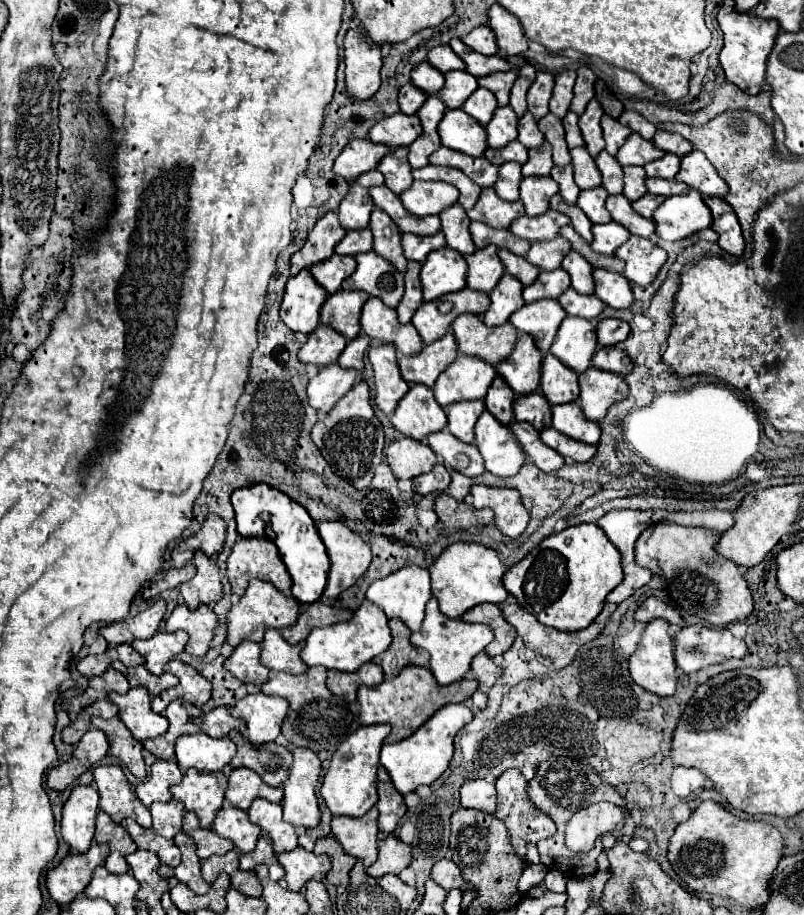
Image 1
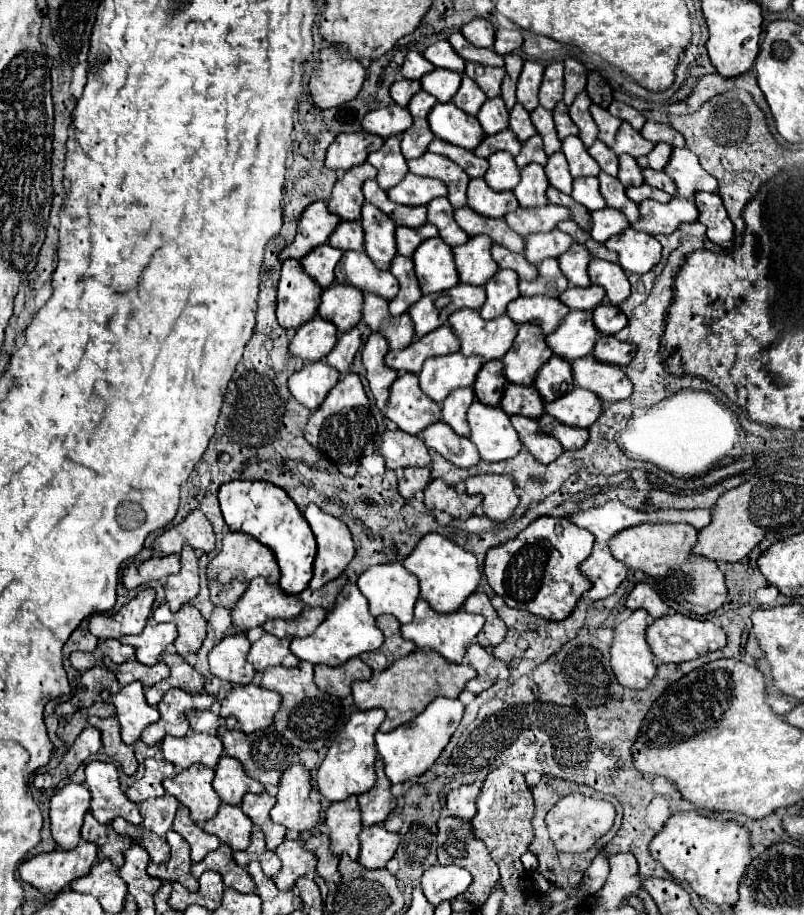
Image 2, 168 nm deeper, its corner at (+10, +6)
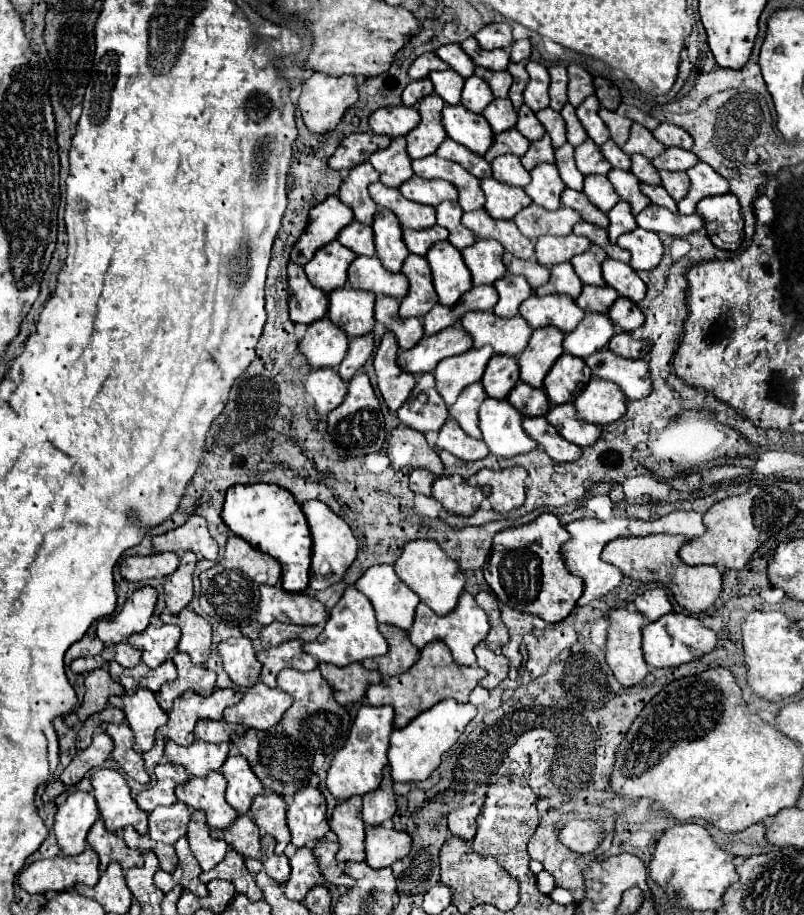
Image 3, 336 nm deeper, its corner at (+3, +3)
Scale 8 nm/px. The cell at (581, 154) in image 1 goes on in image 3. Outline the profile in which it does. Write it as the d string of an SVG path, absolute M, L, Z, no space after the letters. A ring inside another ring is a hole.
M590 138L576 148L574 156L576 156L578 170L584 176L588 176L588 174L608 174L608 170L612 168L610 162L606 162L604 156L600 154L600 148Z

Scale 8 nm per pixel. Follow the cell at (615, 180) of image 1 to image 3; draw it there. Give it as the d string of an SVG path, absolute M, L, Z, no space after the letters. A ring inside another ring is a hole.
M608 140L608 142L604 142L602 146L600 146L600 150L602 150L602 156L614 166L614 168L620 168L620 170L630 170L630 156L628 154L624 154L612 140Z

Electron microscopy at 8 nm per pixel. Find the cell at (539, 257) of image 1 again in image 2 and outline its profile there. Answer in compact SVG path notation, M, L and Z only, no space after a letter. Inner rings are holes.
M553 229L549 233L535 233L525 239L525 257L529 263L539 265L543 259L563 255L571 247L571 243L573 239L559 229Z

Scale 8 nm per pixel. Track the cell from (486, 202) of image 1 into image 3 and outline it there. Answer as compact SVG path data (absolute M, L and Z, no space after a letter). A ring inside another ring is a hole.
M494 178L480 180L480 186L486 196L484 208L496 220L512 220L522 208L526 208L532 202L522 188L502 184Z

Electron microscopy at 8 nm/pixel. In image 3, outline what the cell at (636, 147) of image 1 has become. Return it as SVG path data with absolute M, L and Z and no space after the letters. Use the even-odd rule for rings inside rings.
M632 124L632 128L630 128L630 140L622 146L622 152L626 152L628 156L638 152L638 154L646 156L648 160L660 156L664 150L666 150L666 146L660 144L652 136L652 132L648 128L644 128L642 124Z

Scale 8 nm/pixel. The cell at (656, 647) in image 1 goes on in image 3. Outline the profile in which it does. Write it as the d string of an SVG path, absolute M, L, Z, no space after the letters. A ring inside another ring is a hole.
M624 608L610 614L610 630L606 642L606 662L616 680L630 688L646 680L650 668L642 652L642 628L646 618L640 612L628 612Z

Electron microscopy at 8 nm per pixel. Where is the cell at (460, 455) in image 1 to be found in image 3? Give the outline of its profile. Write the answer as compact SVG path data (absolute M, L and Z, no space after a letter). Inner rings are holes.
M448 420L440 428L436 446L450 452L450 454L454 454L456 458L466 460L466 462L476 462L476 460L482 460L482 458L486 458L490 454L484 440L470 438L454 420Z

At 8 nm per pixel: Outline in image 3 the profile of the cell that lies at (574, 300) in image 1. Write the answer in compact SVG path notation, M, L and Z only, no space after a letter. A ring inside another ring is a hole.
M584 286L582 294L576 298L576 304L584 312L608 312L610 306L616 302L618 292L610 286L598 288L598 286Z

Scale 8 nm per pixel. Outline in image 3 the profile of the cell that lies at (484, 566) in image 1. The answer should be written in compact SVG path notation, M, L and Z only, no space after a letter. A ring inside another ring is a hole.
M416 540L410 542L398 562L394 564L396 574L400 576L402 582L406 582L418 596L420 600L430 606L438 616L444 616L452 612L458 604L458 598L466 590L466 576L462 574L458 562L448 558L448 554L432 540Z

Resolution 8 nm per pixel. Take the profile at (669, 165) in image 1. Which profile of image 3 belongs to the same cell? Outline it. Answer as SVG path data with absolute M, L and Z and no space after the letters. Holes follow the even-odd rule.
M666 148L664 154L660 154L658 158L652 160L652 166L656 170L670 170L670 172L678 172L678 170L688 170L698 162L698 158L684 150L684 148Z

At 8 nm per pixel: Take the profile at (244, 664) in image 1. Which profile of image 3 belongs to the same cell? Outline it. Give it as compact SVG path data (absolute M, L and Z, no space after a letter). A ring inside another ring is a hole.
M238 636L238 638L230 638L226 642L220 642L218 654L222 658L226 674L230 676L230 680L234 684L250 688L258 682L262 664L256 658L256 650L254 650L250 638Z

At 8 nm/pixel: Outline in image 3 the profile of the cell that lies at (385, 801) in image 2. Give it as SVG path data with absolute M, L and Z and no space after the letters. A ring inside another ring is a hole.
M390 766L384 768L384 778L378 790L368 792L362 796L364 798L364 810L362 810L362 820L368 826L380 826L384 820L390 820L396 810L396 794L392 792L392 778L390 778Z

